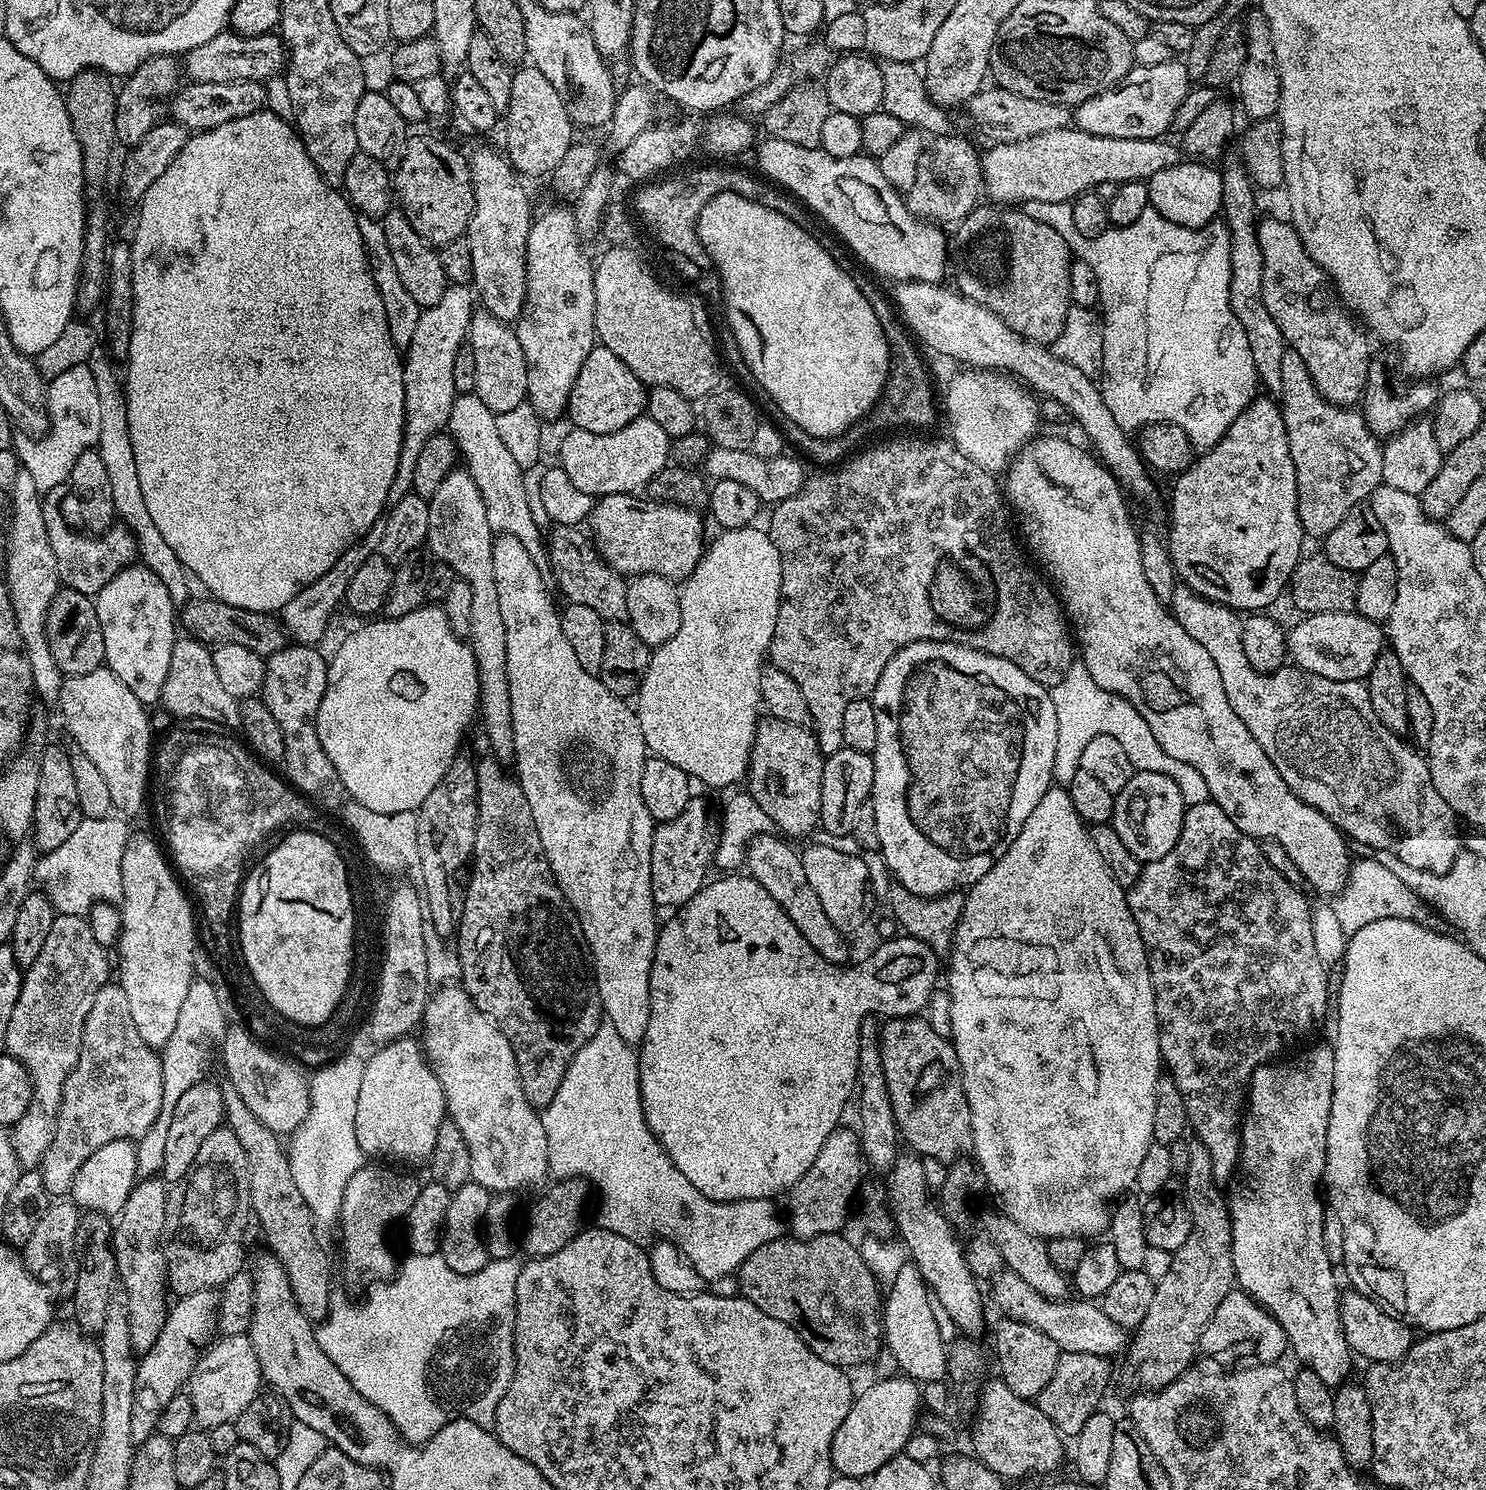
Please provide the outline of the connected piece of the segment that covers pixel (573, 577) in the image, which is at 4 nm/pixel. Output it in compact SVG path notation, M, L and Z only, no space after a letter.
M560 526L555 531L552 541L546 544L546 560L552 563L552 576L561 594L565 596L563 599L569 604L590 606L590 610L595 610L606 622L627 621L628 580L600 559L600 553L596 551L587 531L576 526Z

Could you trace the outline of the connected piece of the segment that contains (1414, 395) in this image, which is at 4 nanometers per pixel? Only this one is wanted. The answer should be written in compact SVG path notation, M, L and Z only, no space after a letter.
M1372 359L1362 397L1364 421L1371 432L1378 438L1391 438L1413 423L1416 417L1424 414L1424 411L1427 413L1435 409L1436 401L1442 395L1442 388L1432 383L1436 382L1428 378L1406 378L1395 359Z

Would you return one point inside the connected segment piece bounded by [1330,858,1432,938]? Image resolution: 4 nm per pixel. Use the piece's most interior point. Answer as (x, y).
(1372, 892)

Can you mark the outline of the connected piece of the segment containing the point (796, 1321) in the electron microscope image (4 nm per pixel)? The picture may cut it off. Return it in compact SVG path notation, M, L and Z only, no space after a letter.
M840 1232L818 1234L809 1240L781 1238L758 1246L734 1273L739 1295L754 1302L762 1314L786 1322L822 1358L836 1368L853 1370L859 1364L870 1365L882 1351L882 1287L868 1263L860 1257L859 1247Z

